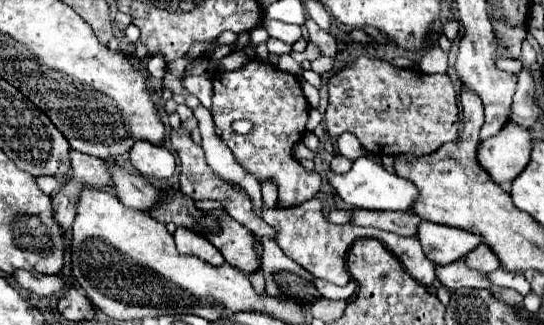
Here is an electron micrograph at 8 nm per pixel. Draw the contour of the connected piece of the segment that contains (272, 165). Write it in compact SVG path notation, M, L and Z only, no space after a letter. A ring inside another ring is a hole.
M250 60L248 64L244 64L242 68L234 70L234 72L216 72L214 76L214 94L212 94L212 116L214 116L214 126L220 130L220 138L222 142L232 150L236 162L248 172L252 174L260 184L272 180L278 186L278 206L280 208L290 208L290 206L298 206L310 198L316 196L316 192L320 190L320 174L316 170L306 170L294 156L292 156L292 148L296 142L302 140L304 132L306 132L306 120L308 120L308 102L302 94L302 84L300 84L300 76L290 74L290 72L282 72L276 66L268 64L268 62L258 62L258 60ZM234 120L250 120L254 124L252 132L248 134L236 134L232 132L230 124Z

